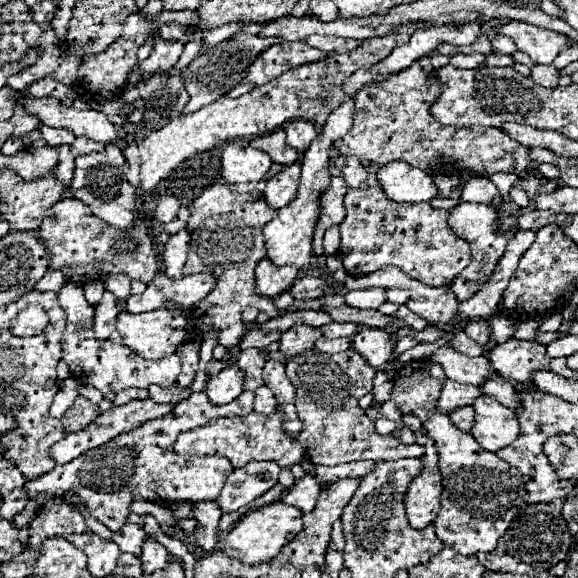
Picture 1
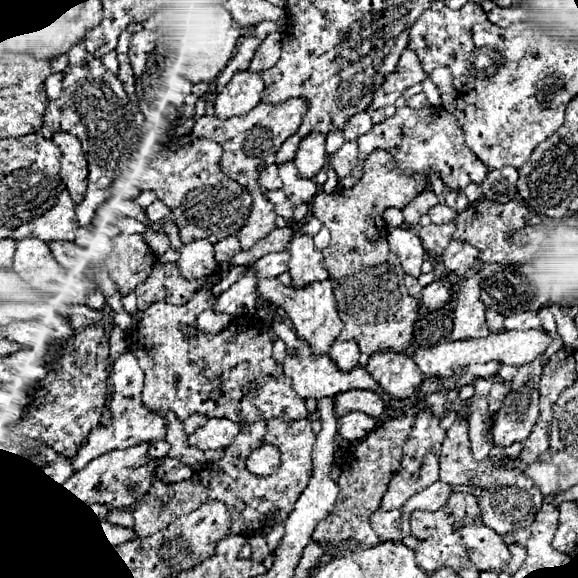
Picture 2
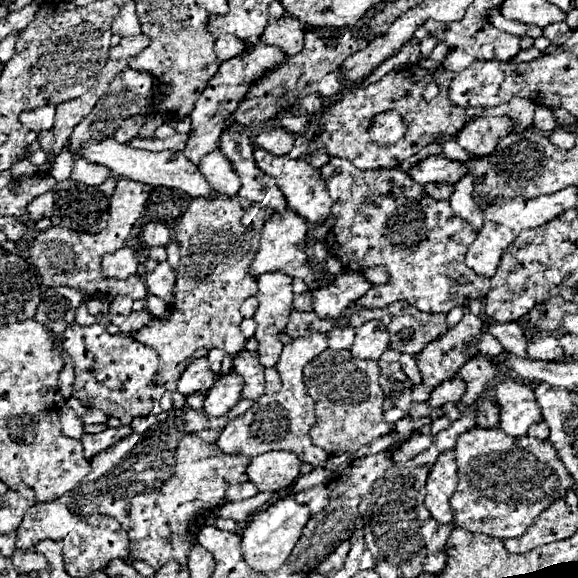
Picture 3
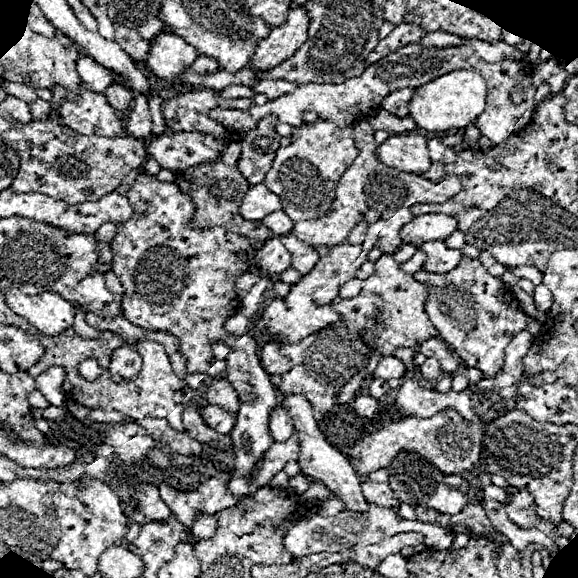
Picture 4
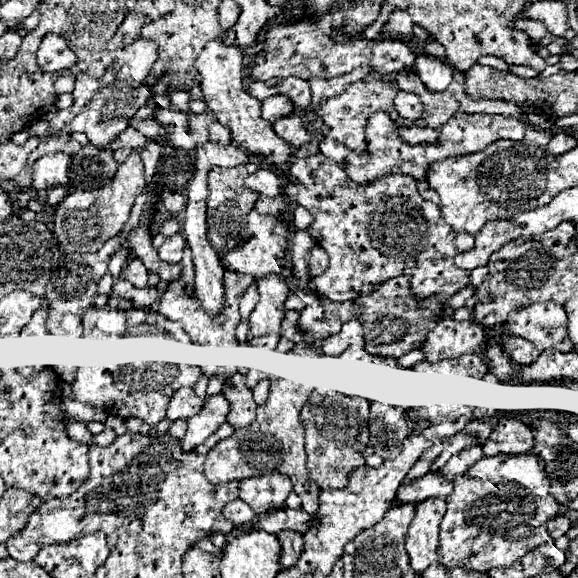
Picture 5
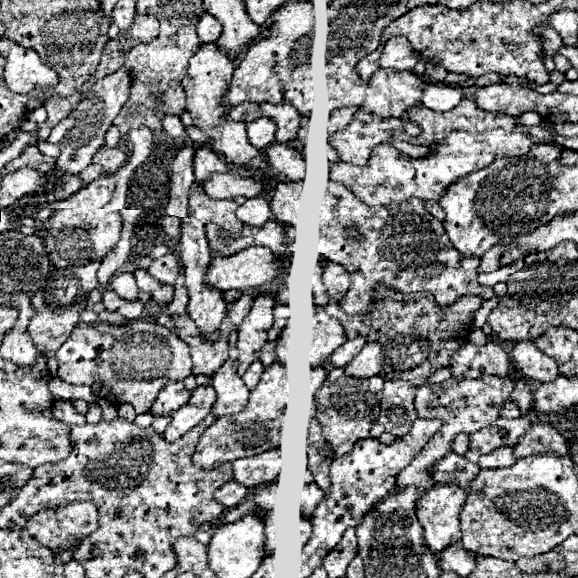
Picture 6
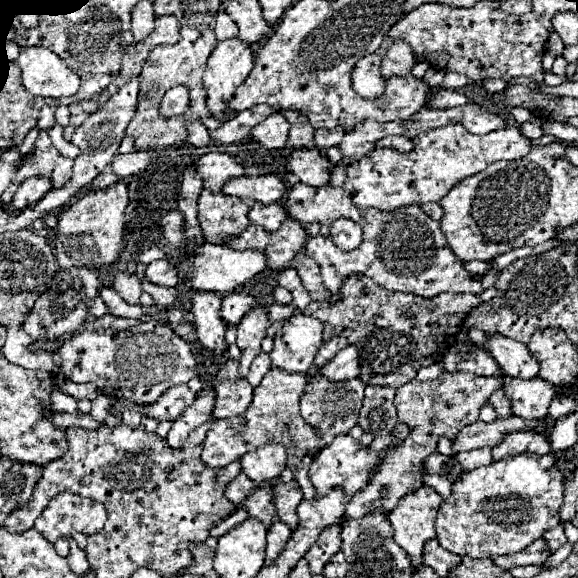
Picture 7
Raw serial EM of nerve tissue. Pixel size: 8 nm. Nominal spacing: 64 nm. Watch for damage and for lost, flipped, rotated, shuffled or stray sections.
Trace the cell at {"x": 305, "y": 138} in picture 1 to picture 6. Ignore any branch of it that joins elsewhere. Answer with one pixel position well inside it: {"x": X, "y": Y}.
{"x": 261, "y": 131}

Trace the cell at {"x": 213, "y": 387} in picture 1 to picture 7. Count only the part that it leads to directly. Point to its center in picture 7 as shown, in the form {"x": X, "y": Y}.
{"x": 205, "y": 405}

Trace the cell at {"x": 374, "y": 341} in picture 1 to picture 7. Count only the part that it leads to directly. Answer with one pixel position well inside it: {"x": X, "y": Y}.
{"x": 345, "y": 366}

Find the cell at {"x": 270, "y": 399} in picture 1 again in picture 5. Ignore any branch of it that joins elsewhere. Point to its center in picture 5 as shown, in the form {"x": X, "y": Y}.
{"x": 261, "y": 393}

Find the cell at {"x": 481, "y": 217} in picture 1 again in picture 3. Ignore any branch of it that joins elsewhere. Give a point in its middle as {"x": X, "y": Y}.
{"x": 503, "y": 218}

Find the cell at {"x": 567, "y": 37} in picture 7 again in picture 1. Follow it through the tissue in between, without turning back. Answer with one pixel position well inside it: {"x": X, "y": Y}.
{"x": 543, "y": 46}

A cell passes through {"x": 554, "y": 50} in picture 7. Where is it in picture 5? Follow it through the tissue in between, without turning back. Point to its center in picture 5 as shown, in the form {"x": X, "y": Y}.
{"x": 537, "y": 31}

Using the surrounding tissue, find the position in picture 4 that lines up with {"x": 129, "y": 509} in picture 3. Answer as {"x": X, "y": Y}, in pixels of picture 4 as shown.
{"x": 565, "y": 190}

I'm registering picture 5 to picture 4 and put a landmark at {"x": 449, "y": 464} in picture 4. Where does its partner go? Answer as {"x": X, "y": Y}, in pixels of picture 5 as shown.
{"x": 71, "y": 201}

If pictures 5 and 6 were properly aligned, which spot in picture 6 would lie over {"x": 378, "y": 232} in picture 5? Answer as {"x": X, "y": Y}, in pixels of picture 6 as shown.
{"x": 388, "y": 248}

